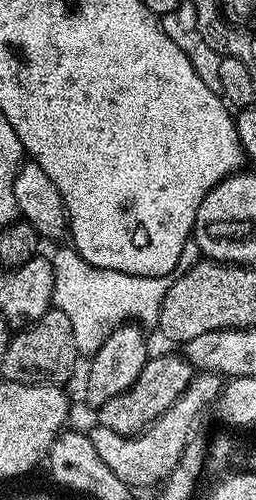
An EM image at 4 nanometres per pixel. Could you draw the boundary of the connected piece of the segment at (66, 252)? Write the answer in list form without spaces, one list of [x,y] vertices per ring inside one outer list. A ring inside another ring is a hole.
[[[72,247],[55,250],[51,253],[51,260],[55,275],[53,304],[59,311],[63,311],[63,315],[67,315],[71,331],[75,331],[78,354],[91,355],[99,351],[107,335],[111,335],[111,331],[120,325],[136,323],[142,327],[156,326],[163,295],[167,295],[171,287],[172,276],[132,277],[123,271],[100,269],[84,261]]]

